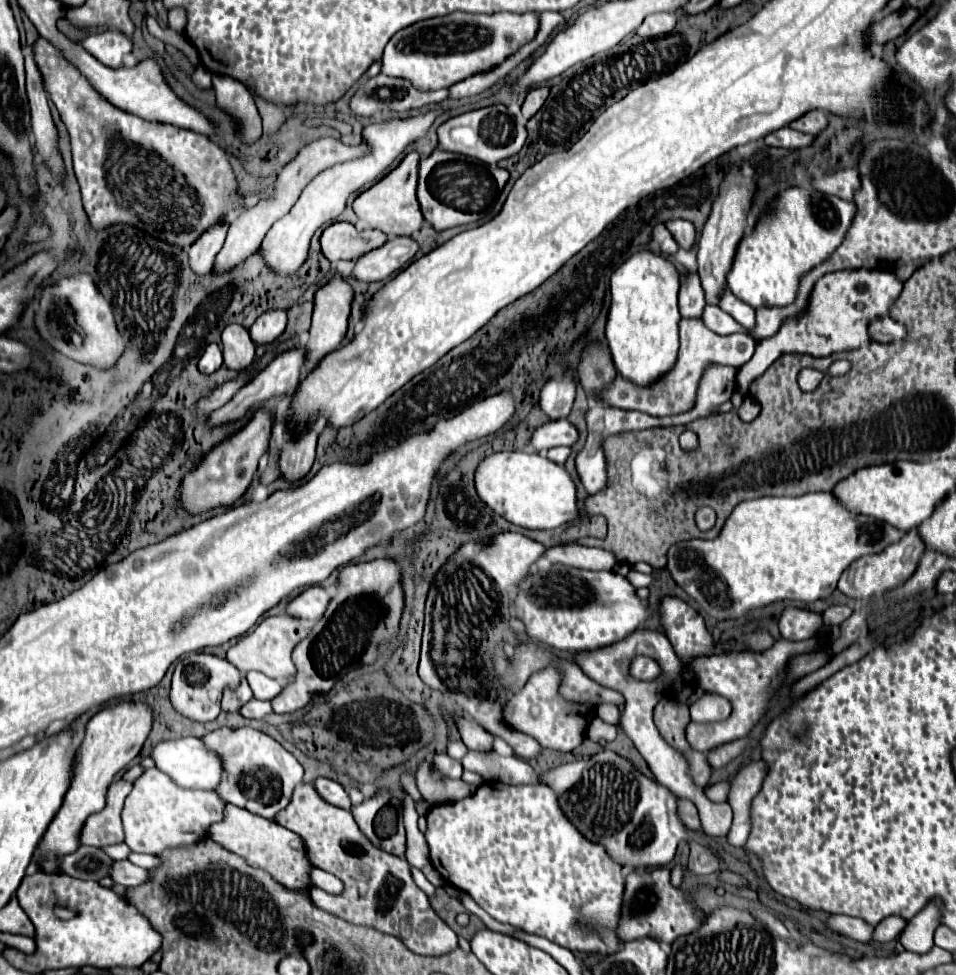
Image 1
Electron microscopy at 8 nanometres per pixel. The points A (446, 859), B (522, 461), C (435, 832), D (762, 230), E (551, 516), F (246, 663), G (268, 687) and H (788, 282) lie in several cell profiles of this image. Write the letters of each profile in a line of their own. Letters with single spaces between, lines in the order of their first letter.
A C
B E
D H
F
G

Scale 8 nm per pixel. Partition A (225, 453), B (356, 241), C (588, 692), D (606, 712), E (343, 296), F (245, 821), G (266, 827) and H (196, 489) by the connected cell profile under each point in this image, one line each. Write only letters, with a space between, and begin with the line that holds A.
A H
B
C
D
E
F G

